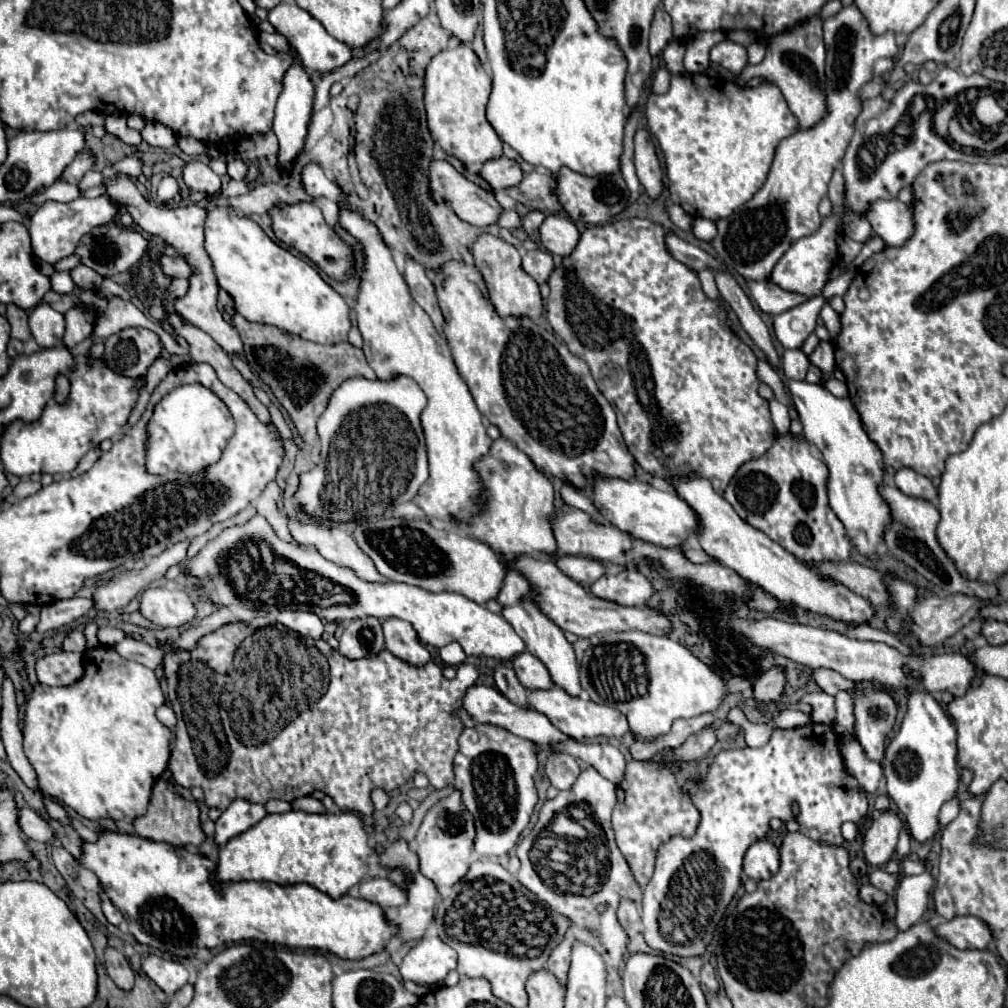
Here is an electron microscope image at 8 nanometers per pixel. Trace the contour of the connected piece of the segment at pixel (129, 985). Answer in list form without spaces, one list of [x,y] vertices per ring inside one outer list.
[[[107,949],[105,951],[105,965],[107,965],[107,973],[109,977],[115,981],[115,985],[123,991],[131,991],[133,989],[133,971],[127,963],[127,959],[123,957],[121,951],[117,949]]]

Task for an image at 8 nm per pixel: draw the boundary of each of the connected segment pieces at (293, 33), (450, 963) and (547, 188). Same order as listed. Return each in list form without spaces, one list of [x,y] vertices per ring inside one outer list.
[[[281,1],[277,7],[273,7],[269,11],[269,23],[275,27],[275,33],[281,33],[287,37],[289,45],[295,49],[295,55],[299,57],[303,67],[309,71],[327,73],[327,71],[333,71],[333,69],[345,65],[351,59],[351,47],[337,41],[335,37],[331,37],[315,17],[311,17],[307,11],[303,11],[293,1],[291,3]]]
[[[425,935],[399,965],[403,981],[423,983],[423,985],[439,985],[457,965],[455,951],[443,943],[437,935]]]
[[[531,171],[531,173],[523,175],[521,183],[505,189],[505,193],[529,209],[537,209],[543,213],[545,211],[559,213],[559,211],[563,211],[563,207],[559,205],[557,197],[553,195],[553,187],[555,187],[553,177],[539,173],[539,171]]]

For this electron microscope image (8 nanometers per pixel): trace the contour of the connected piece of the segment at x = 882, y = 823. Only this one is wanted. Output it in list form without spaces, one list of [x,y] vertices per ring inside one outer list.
[[[883,811],[877,819],[873,819],[871,827],[865,831],[863,837],[863,851],[869,865],[885,865],[891,859],[903,827],[905,823],[893,811]]]

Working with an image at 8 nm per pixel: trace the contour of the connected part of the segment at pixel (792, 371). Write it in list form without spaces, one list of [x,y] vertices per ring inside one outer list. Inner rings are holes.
[[[801,349],[785,351],[781,363],[783,363],[783,371],[785,371],[785,375],[789,379],[805,379],[805,373],[807,373],[807,367],[809,367],[809,359]]]

